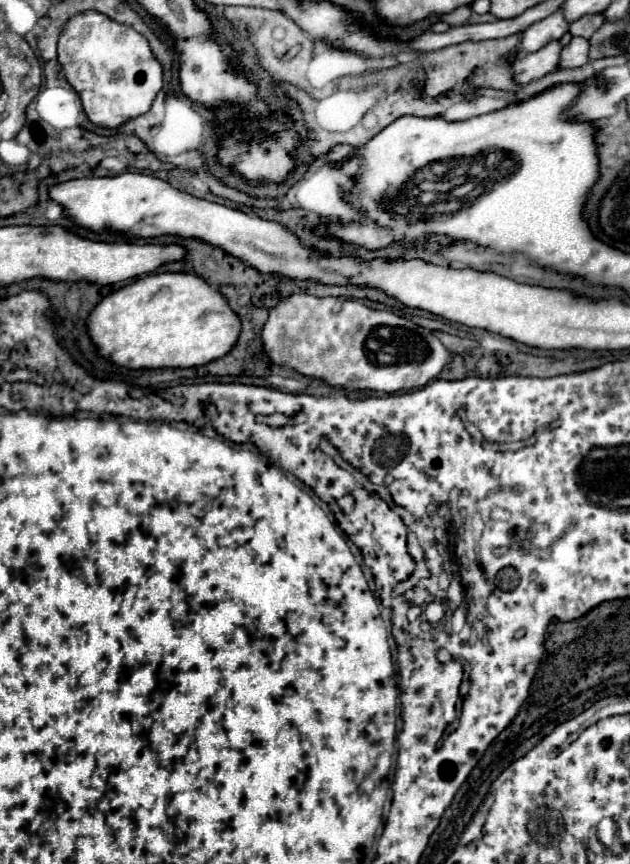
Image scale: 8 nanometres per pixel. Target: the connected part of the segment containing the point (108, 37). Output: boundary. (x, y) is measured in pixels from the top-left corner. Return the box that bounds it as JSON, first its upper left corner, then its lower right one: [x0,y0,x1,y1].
[59,13,163,129]

